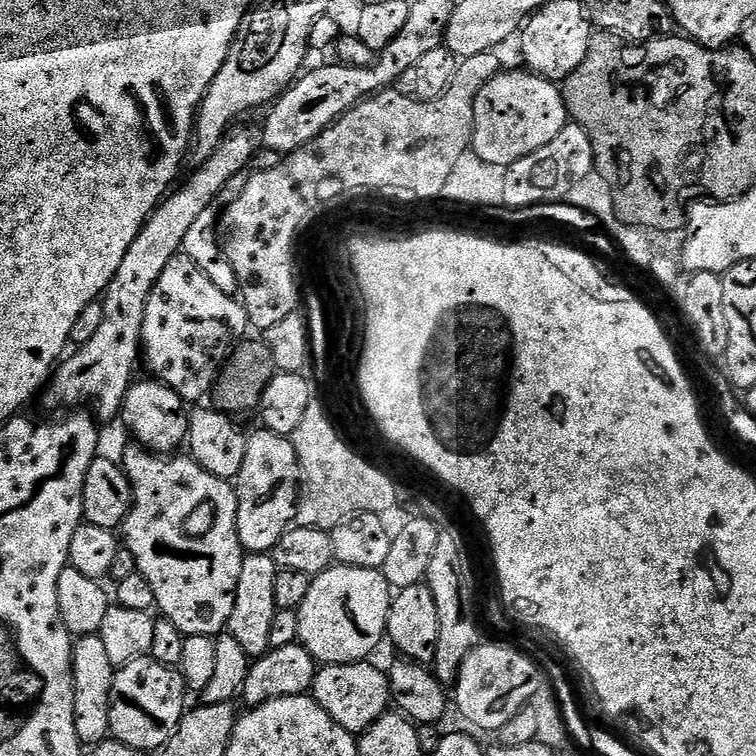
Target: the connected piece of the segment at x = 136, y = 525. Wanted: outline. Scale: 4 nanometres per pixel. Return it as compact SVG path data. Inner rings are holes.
M131 447L125 450L122 459L124 473L132 487L132 509L122 525L122 540L126 550L136 560L136 571L146 578L146 582L150 582L156 608L163 619L170 621L184 636L215 638L227 629L230 614L234 614L238 574L242 574L242 562L246 555L240 546L236 529L236 489L229 481L202 470L191 455L176 454L171 458L161 458L147 448ZM199 508L204 515L204 532L192 532L188 536L188 519Z

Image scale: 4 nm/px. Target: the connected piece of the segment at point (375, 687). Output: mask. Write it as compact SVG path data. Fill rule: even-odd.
M372 662L323 665L316 673L310 695L318 702L318 706L322 706L322 710L326 710L326 714L330 714L330 718L334 718L334 722L338 722L338 726L342 726L342 730L353 734L363 734L370 726L374 726L374 722L378 722L378 718L389 711L392 699L387 671L383 667L375 668Z

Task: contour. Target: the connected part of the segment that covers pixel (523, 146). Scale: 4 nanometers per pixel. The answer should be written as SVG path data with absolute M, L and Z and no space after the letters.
M501 70L490 82L486 82L486 86L482 86L482 90L478 94L478 98L474 102L474 110L472 111L472 142L470 148L475 152L478 159L482 163L493 164L494 166L507 168L509 164L518 162L518 158L526 158L526 154L534 154L534 150L542 150L542 146L546 146L546 142L558 135L570 122L570 117L566 106L564 105L564 93L553 81L550 81L542 76L537 76L535 72L529 70L522 70L522 72L508 72L508 70Z

